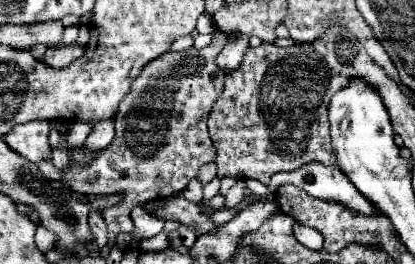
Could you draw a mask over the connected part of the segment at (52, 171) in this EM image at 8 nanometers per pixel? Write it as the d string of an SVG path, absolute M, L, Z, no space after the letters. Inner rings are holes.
M215 31L213 43L205 49L191 47L181 53L169 51L149 61L133 81L131 91L119 103L115 115L115 139L111 145L99 151L87 169L79 169L71 163L69 171L61 172L50 160L42 160L37 164L39 173L47 181L58 180L83 195L121 193L123 203L103 209L101 213L111 235L133 231L129 211L135 205L181 193L197 175L199 167L215 159L207 119L219 93L223 93L225 75L215 65L215 57L223 45L225 35Z

